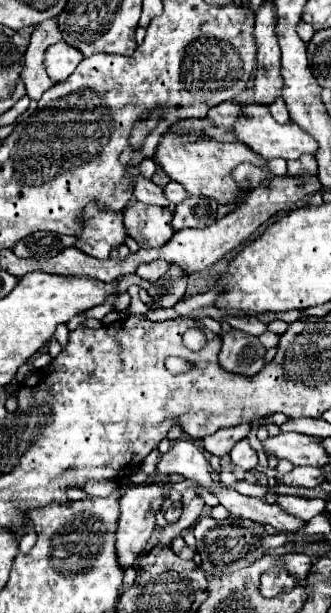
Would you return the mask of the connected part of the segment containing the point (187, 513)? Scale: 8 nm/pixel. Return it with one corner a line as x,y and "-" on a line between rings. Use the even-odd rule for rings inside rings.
188,488
184,492
184,498
182,498
182,516
176,524
168,524
168,528
160,530
162,532
162,538
160,538
160,544
170,544
174,540
174,536
180,536
182,532
186,532
202,514
202,508
204,508
204,500
200,498
200,494
194,490
194,488

